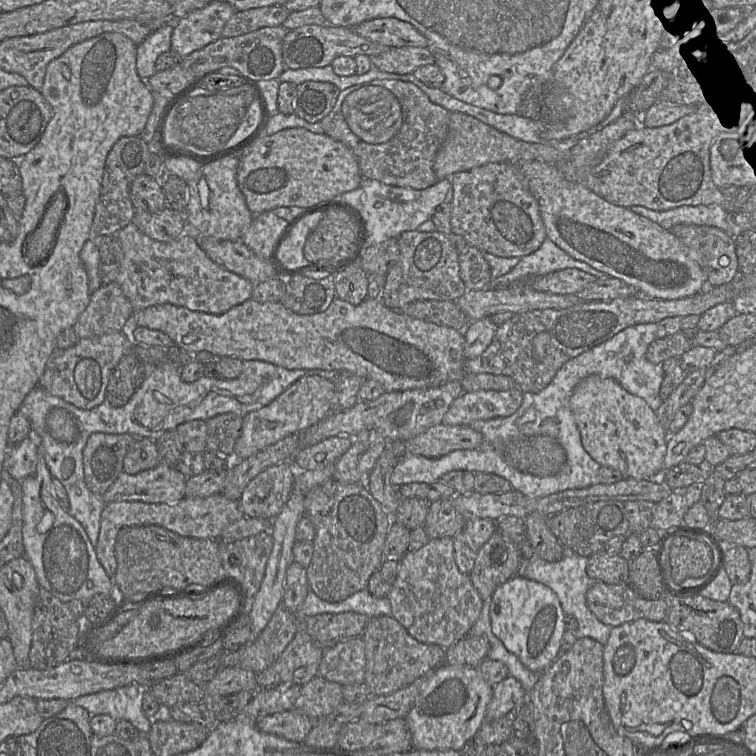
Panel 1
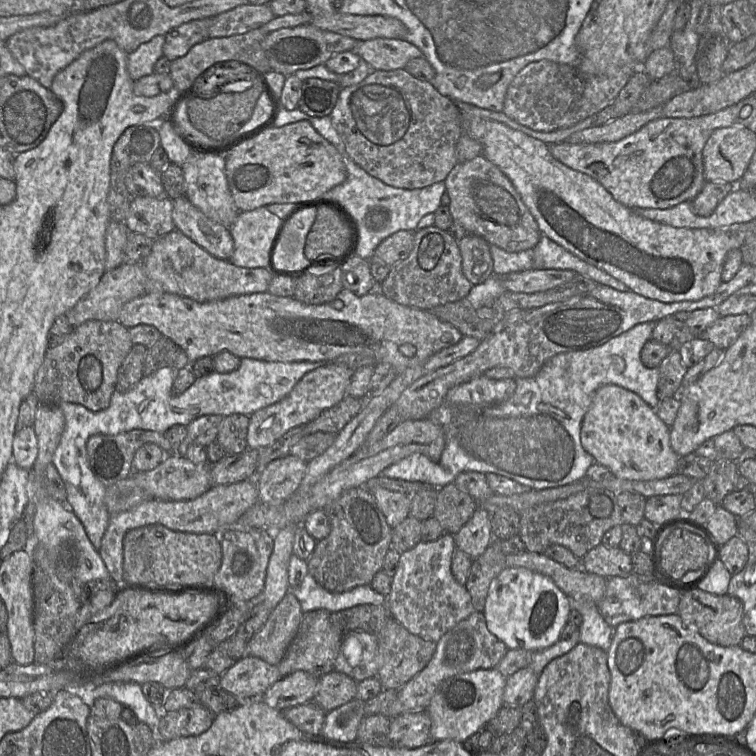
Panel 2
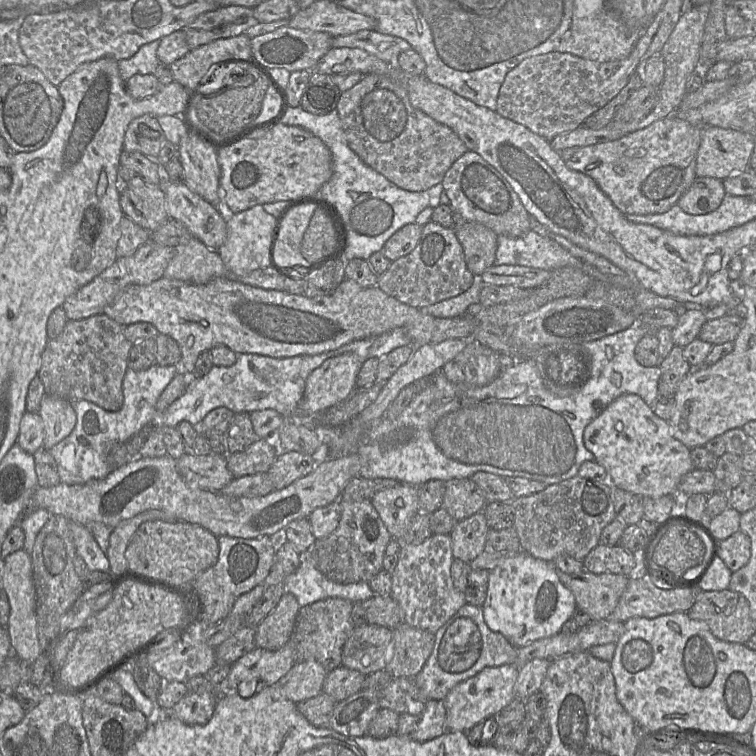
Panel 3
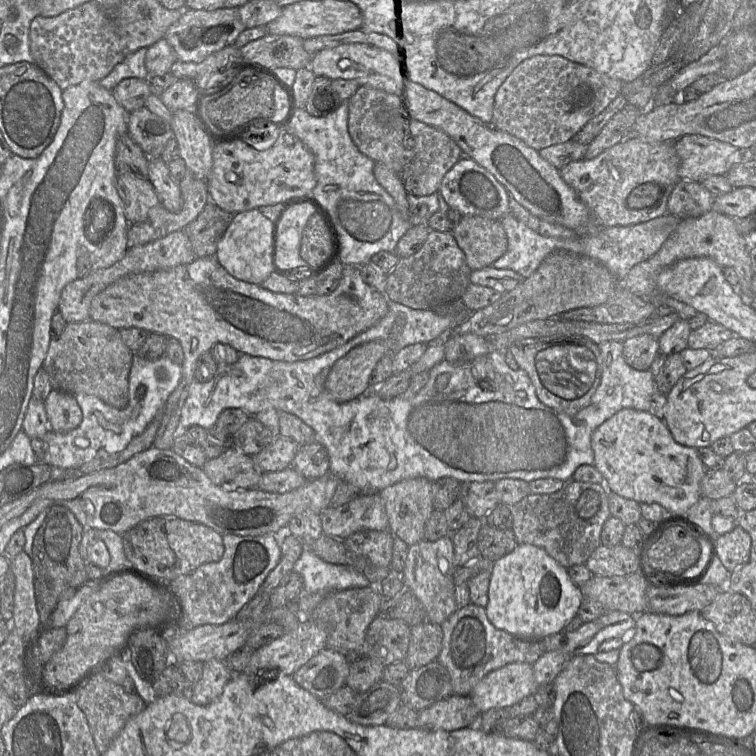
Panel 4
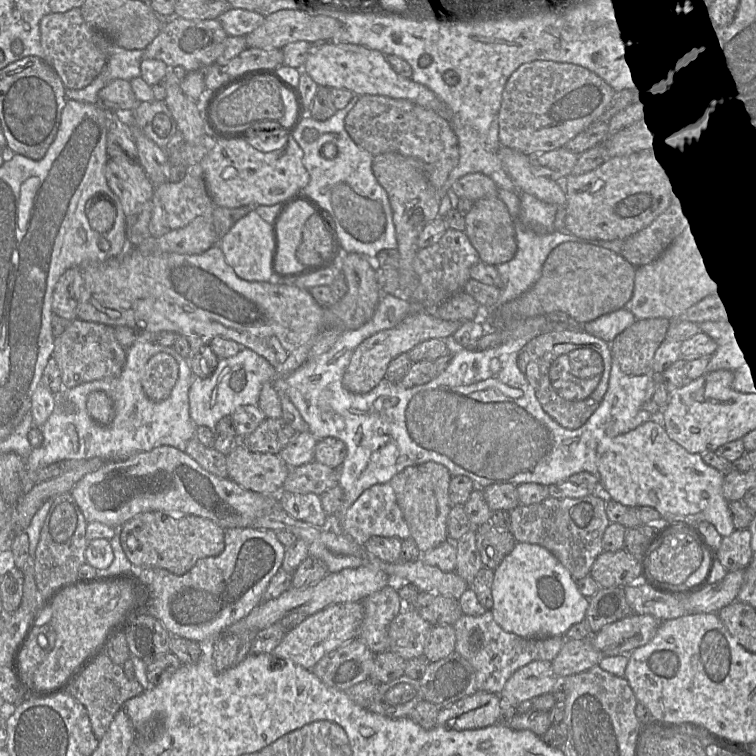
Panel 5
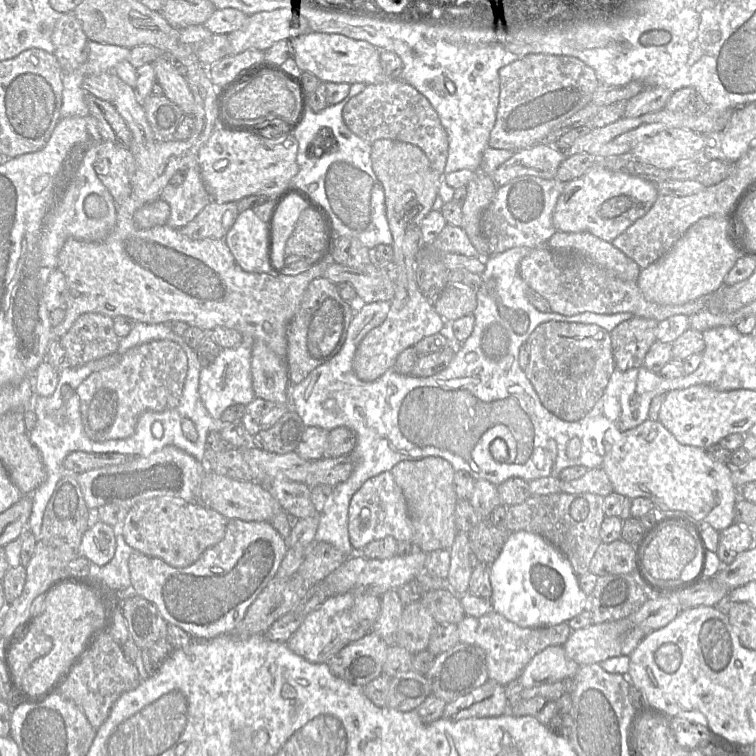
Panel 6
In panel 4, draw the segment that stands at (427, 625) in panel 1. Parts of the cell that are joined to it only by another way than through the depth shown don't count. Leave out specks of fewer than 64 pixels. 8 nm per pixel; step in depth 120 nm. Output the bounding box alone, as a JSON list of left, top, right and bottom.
[401,536,459,624]

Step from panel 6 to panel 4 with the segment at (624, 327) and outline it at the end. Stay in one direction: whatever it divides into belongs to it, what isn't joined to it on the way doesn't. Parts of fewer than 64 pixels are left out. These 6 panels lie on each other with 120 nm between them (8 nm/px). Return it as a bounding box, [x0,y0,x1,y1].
[623,334,659,371]

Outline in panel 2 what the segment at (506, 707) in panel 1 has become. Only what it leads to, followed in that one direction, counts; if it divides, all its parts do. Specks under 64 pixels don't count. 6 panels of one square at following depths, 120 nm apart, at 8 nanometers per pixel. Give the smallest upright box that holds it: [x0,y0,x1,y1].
[503,667,539,707]

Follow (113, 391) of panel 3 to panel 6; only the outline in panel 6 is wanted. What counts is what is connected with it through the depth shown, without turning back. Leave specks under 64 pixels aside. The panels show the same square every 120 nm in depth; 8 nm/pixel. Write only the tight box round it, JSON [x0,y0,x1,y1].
[59,312,120,368]

